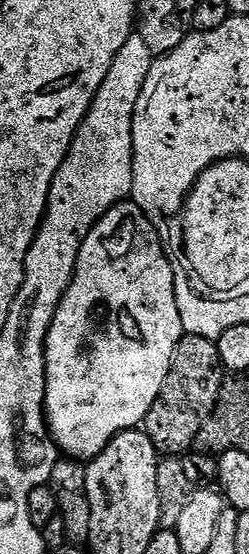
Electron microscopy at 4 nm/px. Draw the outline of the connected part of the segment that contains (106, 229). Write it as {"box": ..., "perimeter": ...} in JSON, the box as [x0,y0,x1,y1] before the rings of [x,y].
{"box":[44,201,186,461],"perimeter":[[[131,201],[114,205],[96,222],[78,251],[72,280],[44,342],[48,429],[57,448],[77,461],[95,459],[118,432],[143,424],[170,373],[178,341],[186,333],[180,316],[181,300],[176,299],[176,275],[152,222]]]}

